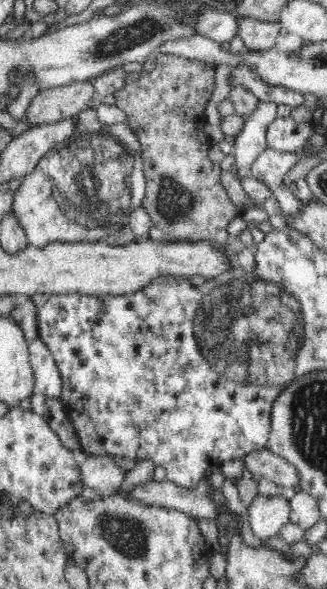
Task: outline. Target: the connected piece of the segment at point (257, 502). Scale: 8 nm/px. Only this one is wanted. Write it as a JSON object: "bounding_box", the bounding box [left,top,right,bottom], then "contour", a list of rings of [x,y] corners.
{"bounding_box":[248,493,290,538],"contour":[[[259,493],[248,505],[251,533],[259,538],[268,538],[279,533],[290,521],[289,496]]]}

